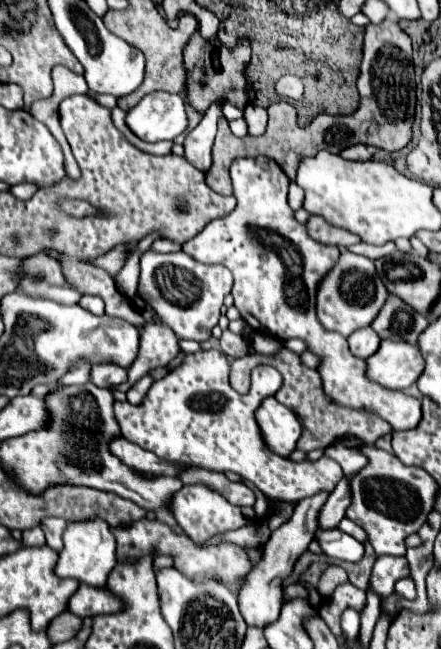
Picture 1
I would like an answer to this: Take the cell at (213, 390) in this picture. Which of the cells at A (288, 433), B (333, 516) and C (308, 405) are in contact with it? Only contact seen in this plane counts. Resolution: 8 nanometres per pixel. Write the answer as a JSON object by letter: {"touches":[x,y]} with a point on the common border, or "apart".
{"A":{"touches":[261,432]},"B":{"touches":[337,484]},"C":{"touches":[250,377]}}

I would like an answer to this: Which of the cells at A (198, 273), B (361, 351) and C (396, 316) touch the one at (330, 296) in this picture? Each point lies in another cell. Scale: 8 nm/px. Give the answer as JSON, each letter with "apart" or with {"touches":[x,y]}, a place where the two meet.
{"A":"apart","B":{"touches":[358,329]},"C":{"touches":[379,310]}}

